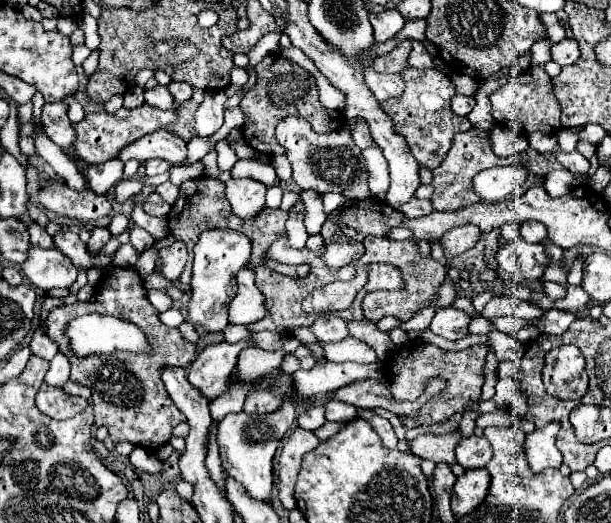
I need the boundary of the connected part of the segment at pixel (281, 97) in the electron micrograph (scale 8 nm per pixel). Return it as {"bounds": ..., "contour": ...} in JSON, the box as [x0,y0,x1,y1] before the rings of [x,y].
{"bounds":[240,55,344,157],"contour":[[[270,55],[264,57],[256,65],[256,85],[242,97],[240,109],[246,113],[246,121],[242,127],[242,135],[246,143],[256,149],[258,153],[264,153],[268,157],[274,155],[284,155],[286,151],[274,137],[274,129],[278,125],[278,117],[286,117],[290,113],[302,115],[316,133],[328,133],[344,127],[344,113],[342,111],[332,111],[326,109],[320,99],[318,99],[318,87],[316,79],[302,69],[300,65],[280,57],[280,55]]]}

